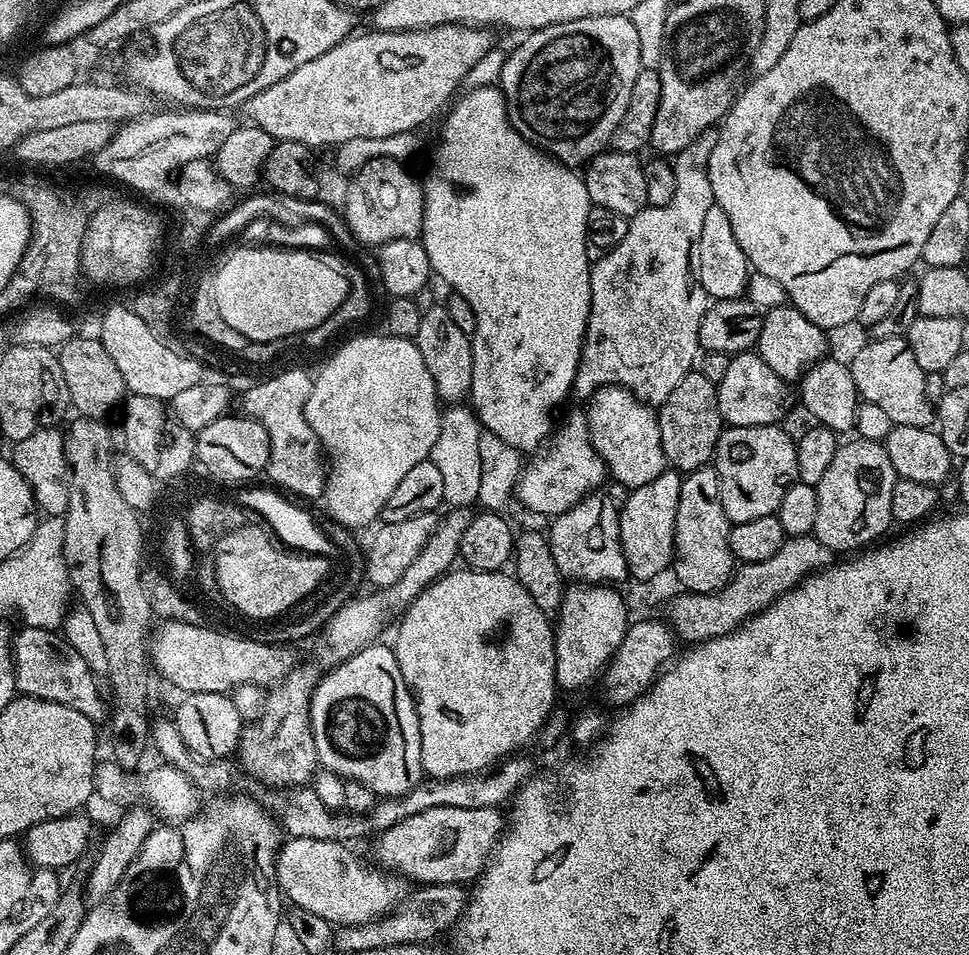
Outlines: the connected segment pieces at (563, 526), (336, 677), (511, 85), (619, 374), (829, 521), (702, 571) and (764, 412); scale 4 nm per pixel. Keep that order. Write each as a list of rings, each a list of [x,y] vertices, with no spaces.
[[[600,494],[584,496],[575,502],[567,512],[552,516],[550,523],[552,525],[548,524],[546,528],[548,545],[552,548],[557,569],[565,577],[574,576],[576,577],[574,579],[580,582],[616,582],[612,580],[625,579],[627,581],[629,579],[628,563],[622,554],[622,546],[620,545],[620,513],[616,510],[604,512],[604,500]]]
[[[373,642],[329,672],[332,673],[320,682],[312,698],[313,717],[329,716],[328,724],[317,719],[312,726],[317,761],[341,778],[364,784],[377,797],[406,795],[422,780],[420,727],[416,702],[402,678],[395,651],[389,645],[387,648],[384,642]]]
[[[587,16],[574,22],[550,24],[525,35],[524,40],[504,58],[498,87],[508,103],[508,117],[535,148],[565,166],[587,165],[599,152],[609,147],[614,130],[630,106],[630,94],[640,69],[638,30],[627,16]]]
[[[685,150],[675,153],[676,185],[672,191],[670,202],[662,206],[646,206],[637,216],[631,217],[628,220],[628,233],[618,242],[618,246],[614,246],[606,255],[599,257],[591,265],[590,282],[588,283],[588,323],[584,326],[576,376],[576,384],[579,387],[586,386],[588,390],[594,390],[604,384],[618,384],[630,389],[644,403],[650,406],[659,406],[664,404],[666,398],[678,386],[678,382],[682,382],[684,375],[693,371],[694,365],[697,363],[698,341],[696,339],[696,331],[704,317],[706,296],[700,290],[692,292],[692,284],[694,288],[694,260],[690,253],[693,251],[694,242],[698,238],[698,234],[702,234],[702,221],[706,218],[706,210],[710,210],[710,206],[714,201],[710,190],[710,178],[708,177],[708,152],[704,150],[702,152],[696,151]]]
[[[848,439],[852,440],[845,444],[843,441],[837,447],[830,458],[830,466],[826,466],[826,474],[822,474],[822,478],[814,485],[818,510],[814,514],[811,535],[836,554],[877,541],[874,539],[894,524],[890,494],[898,477],[883,443],[878,440]]]
[[[705,466],[687,473],[680,481],[680,490],[676,494],[676,513],[672,527],[672,563],[671,571],[676,571],[676,580],[681,584],[681,589],[690,592],[715,592],[724,587],[726,581],[734,571],[732,552],[728,548],[728,530],[730,521],[722,510],[720,497],[720,479],[716,477],[716,469]]]
[[[737,352],[729,359],[726,374],[722,374],[716,385],[716,409],[720,412],[721,421],[733,428],[780,424],[788,408],[788,388],[789,381],[774,374],[759,352]]]

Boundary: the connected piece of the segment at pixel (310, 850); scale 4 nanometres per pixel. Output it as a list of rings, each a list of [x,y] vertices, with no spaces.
[[[291,837],[281,845],[274,873],[298,907],[333,925],[373,923],[383,919],[405,901],[408,894],[405,879],[391,871],[368,866],[347,848],[345,843],[334,840]]]

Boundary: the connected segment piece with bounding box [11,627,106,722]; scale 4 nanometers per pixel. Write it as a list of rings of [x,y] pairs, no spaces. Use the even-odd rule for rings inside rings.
[[[25,627],[23,631],[24,633],[17,640],[15,637],[11,643],[12,664],[18,666],[15,669],[17,689],[25,696],[40,696],[44,700],[70,706],[78,710],[78,714],[86,714],[86,718],[90,718],[93,722],[100,722],[103,716],[105,719],[106,704],[104,708],[100,688],[96,685],[98,676],[92,671],[86,658],[63,647],[56,648],[55,642],[52,641],[51,631],[29,627]]]

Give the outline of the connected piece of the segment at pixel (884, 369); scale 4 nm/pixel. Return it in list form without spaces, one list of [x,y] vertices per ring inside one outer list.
[[[896,336],[884,337],[881,340],[872,338],[869,339],[869,341],[869,344],[862,345],[861,348],[857,350],[856,357],[854,357],[853,360],[850,360],[854,386],[856,387],[859,399],[869,404],[873,404],[874,406],[878,406],[885,412],[886,418],[890,418],[892,420],[893,424],[901,424],[902,426],[918,426],[919,428],[932,428],[934,424],[934,406],[926,400],[925,383],[923,381],[925,372],[922,370],[922,366],[918,366],[918,361],[914,358],[914,350],[910,350],[907,339],[905,339],[904,336]]]

